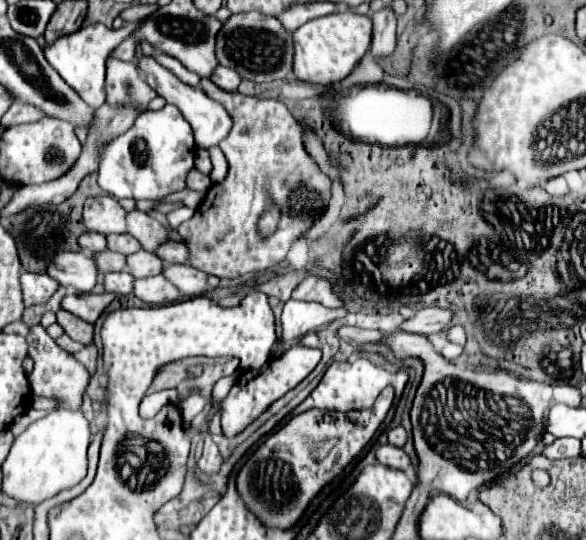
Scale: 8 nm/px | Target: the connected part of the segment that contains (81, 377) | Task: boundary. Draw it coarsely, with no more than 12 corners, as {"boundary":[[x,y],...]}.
{"boundary":[[36,324],[28,330],[34,394],[80,408],[90,374]]}

